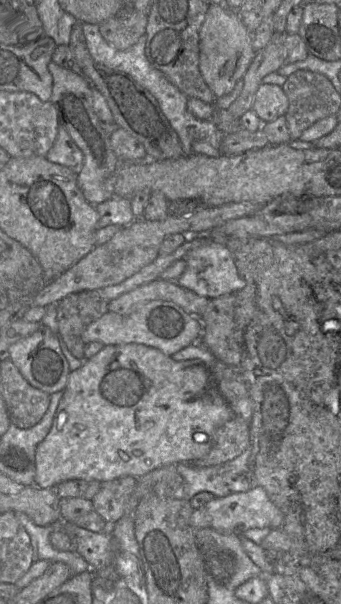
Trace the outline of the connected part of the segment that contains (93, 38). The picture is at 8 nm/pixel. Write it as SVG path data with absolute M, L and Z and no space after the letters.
M82 23L81 26L89 53L96 62L108 68L129 74L156 98L163 114L178 135L184 155L191 155L193 153L192 143L194 140L206 141L213 147L220 148L224 134L218 130L211 120L201 120L191 114L187 109L189 98L147 59L145 53L146 34L142 35L138 42L127 50L117 50L109 45L101 36L99 25Z

